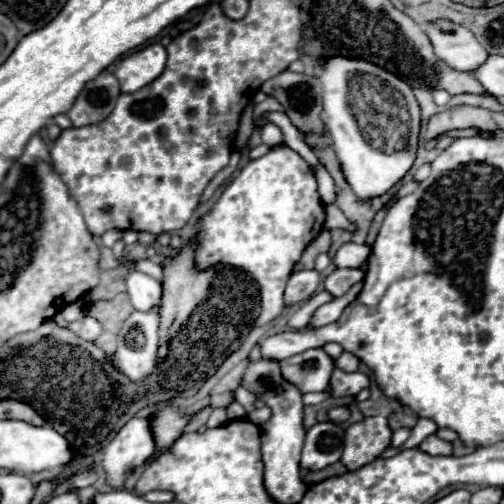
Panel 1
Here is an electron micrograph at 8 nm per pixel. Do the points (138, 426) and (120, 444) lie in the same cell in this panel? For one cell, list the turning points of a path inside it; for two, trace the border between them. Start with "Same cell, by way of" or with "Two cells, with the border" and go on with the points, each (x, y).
Same cell, by way of (125, 444)

